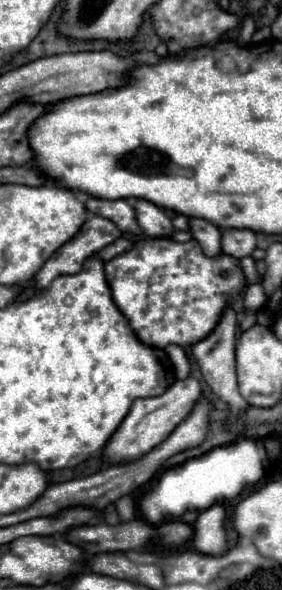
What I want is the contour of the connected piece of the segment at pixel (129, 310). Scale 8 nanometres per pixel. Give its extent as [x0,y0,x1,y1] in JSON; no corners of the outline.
[106,237,246,349]

